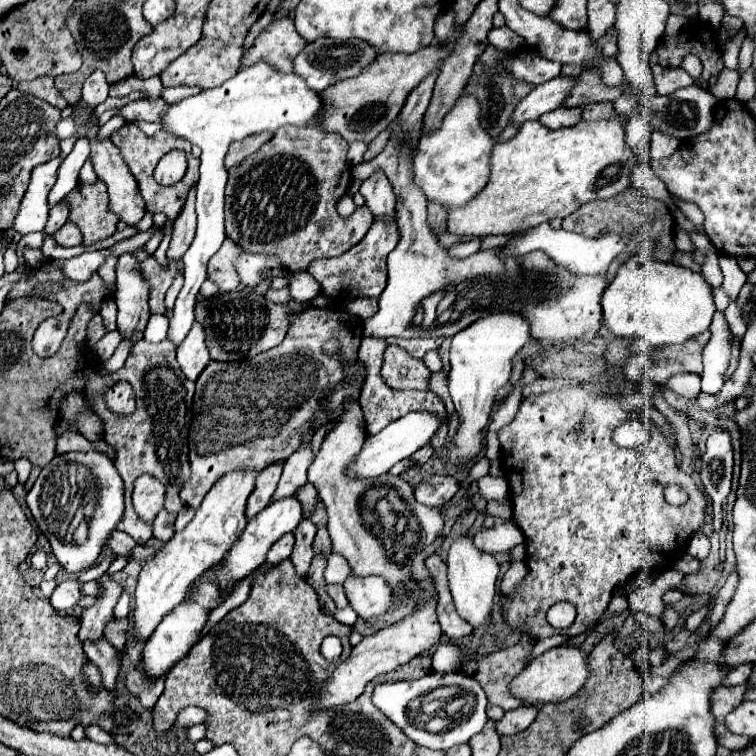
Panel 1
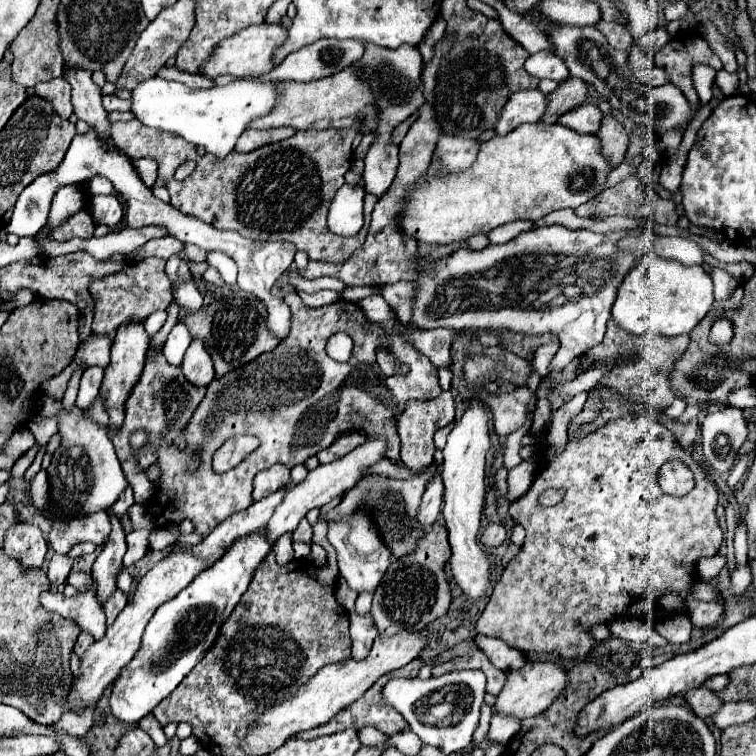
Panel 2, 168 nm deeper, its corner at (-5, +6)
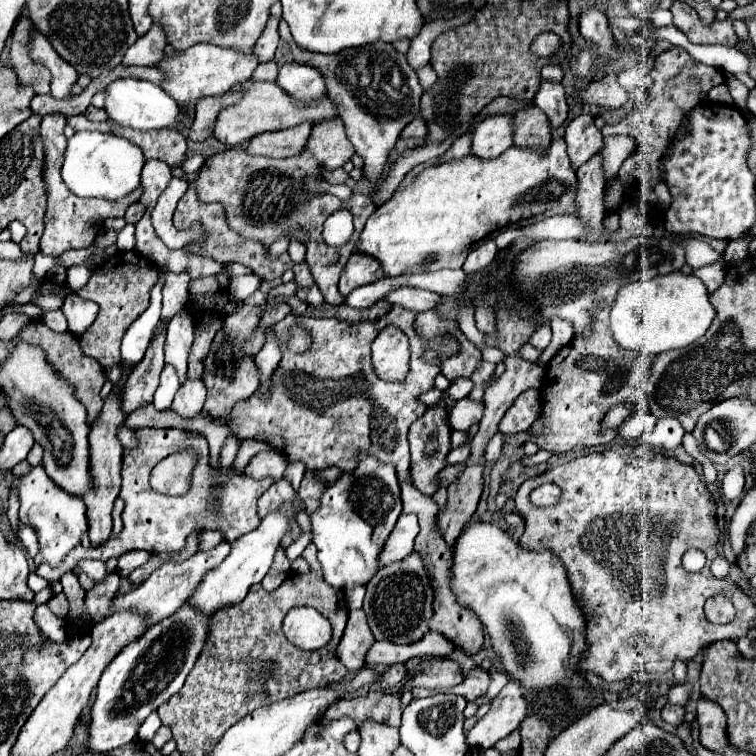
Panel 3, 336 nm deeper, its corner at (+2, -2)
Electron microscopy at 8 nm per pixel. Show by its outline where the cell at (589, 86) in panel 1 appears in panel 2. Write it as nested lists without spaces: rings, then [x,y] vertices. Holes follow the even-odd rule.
[[[569,77],[565,83],[561,83],[555,91],[547,95],[545,117],[541,117],[541,123],[557,123],[557,119],[563,113],[585,103],[585,97],[587,97],[587,83],[581,81],[579,77]]]

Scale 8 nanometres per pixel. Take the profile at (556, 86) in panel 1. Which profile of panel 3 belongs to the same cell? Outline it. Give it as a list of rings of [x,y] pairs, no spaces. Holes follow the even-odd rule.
[[[492,115],[478,123],[472,135],[472,155],[480,159],[494,159],[506,147],[514,145],[514,115]]]

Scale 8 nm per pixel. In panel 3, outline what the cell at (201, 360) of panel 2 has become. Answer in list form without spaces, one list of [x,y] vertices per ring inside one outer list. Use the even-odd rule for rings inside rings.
[[[186,379],[180,385],[180,389],[178,389],[178,393],[176,393],[174,401],[172,401],[172,409],[178,415],[190,419],[196,413],[200,413],[202,405],[204,405],[204,399],[206,399],[204,381],[202,379]]]

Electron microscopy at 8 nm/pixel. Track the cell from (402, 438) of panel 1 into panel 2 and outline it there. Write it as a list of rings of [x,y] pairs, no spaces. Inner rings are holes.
[[[373,437],[369,441],[365,441],[363,445],[359,445],[355,451],[351,451],[349,455],[345,455],[343,459],[337,459],[333,463],[327,463],[327,465],[319,465],[317,469],[309,471],[309,475],[305,477],[303,483],[299,485],[291,485],[287,491],[285,491],[285,497],[283,501],[277,505],[277,509],[273,511],[269,523],[265,525],[265,537],[269,541],[269,545],[275,545],[277,539],[285,533],[293,533],[299,525],[299,521],[315,507],[323,507],[325,503],[329,503],[333,497],[353,489],[353,485],[357,485],[357,481],[361,479],[361,473],[375,465],[377,461],[383,459],[383,451],[387,449],[387,443],[381,439],[381,437]]]

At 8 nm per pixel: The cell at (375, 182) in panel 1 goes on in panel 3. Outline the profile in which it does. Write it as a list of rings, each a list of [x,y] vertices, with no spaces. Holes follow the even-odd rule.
[[[280,21],[278,32],[290,45],[294,61],[314,65],[324,73],[326,91],[338,107],[338,115],[346,125],[348,139],[354,145],[356,153],[364,159],[364,179],[370,185],[382,183],[388,155],[396,145],[400,131],[416,117],[420,109],[422,87],[406,55],[398,53],[390,43],[374,43],[362,49],[344,49],[334,55],[306,53],[302,49],[294,49],[286,21]]]

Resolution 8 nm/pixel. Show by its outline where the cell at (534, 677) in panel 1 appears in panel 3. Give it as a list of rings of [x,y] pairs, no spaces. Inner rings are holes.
[[[510,679],[504,689],[492,699],[490,711],[478,719],[470,733],[466,733],[466,741],[470,747],[490,749],[498,739],[504,739],[516,731],[526,715],[528,705],[520,693],[520,681]]]

